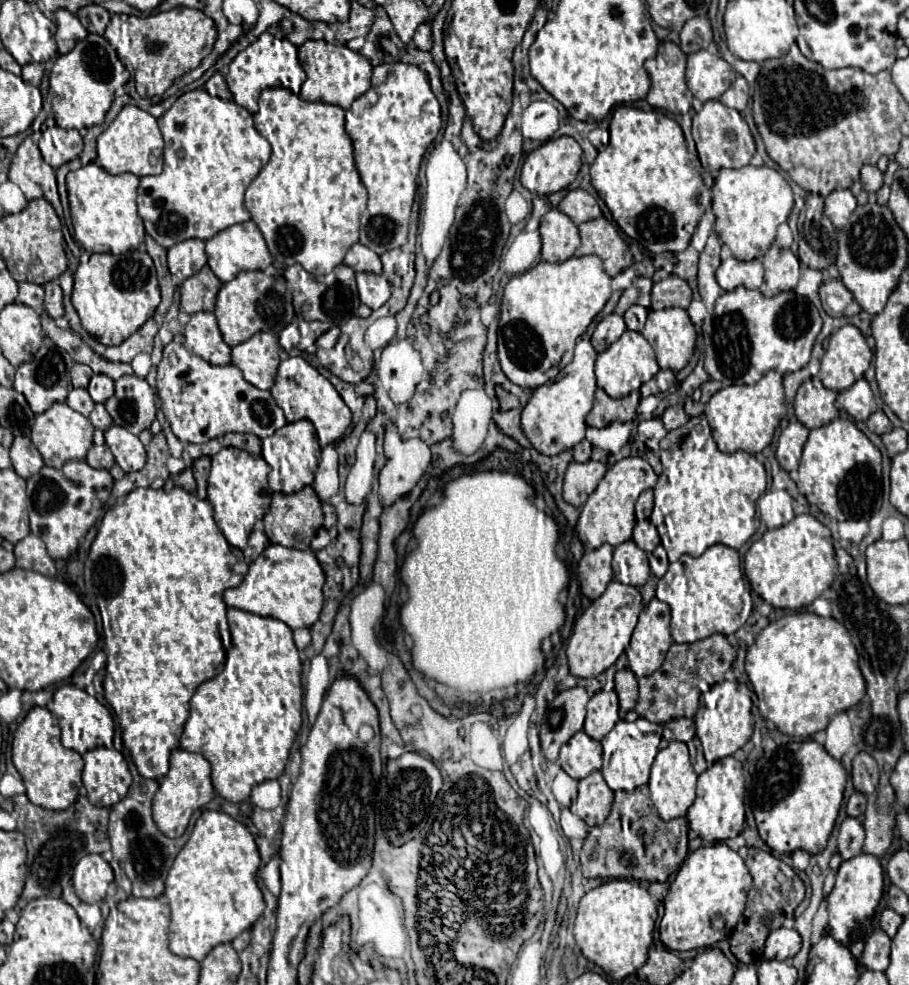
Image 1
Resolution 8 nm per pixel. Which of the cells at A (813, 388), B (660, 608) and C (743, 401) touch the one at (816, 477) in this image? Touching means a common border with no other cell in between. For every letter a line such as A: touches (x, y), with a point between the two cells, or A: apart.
A: touches (826, 423)
B: apart
C: apart

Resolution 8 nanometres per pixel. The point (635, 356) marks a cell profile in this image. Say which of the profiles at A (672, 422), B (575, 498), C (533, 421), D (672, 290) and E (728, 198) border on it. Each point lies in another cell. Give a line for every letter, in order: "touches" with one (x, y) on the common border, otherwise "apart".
A: apart
B: apart
C: touches (594, 371)
D: apart
E: apart

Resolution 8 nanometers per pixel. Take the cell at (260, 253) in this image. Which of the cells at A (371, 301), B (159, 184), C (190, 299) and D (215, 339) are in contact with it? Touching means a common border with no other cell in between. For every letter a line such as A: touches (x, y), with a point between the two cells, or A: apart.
A: apart
B: touches (226, 228)
C: touches (214, 273)
D: apart

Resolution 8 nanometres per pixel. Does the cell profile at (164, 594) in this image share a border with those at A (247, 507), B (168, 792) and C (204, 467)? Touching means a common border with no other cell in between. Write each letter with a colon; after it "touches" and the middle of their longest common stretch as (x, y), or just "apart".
A: touches (218, 527)
B: touches (168, 762)
C: touches (198, 497)

